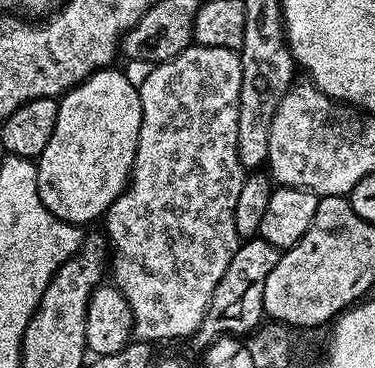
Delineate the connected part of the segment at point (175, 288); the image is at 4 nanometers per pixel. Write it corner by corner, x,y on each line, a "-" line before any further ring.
196,44
187,47
179,56
154,65
151,76
143,80
141,92
141,127
139,144
133,161
133,172
129,185
117,197
103,215
105,222
104,237
111,247
111,282
123,292
133,313
133,338
138,342
158,344
168,338
189,338
196,335
209,313
211,296
227,272
227,264
235,256
239,245
239,235
235,228
235,200
239,200
239,188
245,183
247,174
239,160
237,137
239,136
239,88
241,87
241,56
238,51
227,48
211,48

